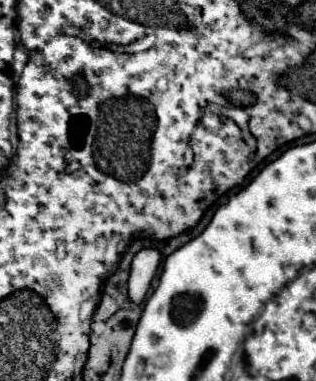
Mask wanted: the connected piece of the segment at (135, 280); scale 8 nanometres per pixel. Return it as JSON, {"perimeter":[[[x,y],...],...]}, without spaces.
{"perimeter":[[[146,248],[134,256],[128,280],[128,296],[134,304],[140,304],[146,298],[150,282],[158,270],[158,264],[160,264],[160,252],[154,248]]]}

